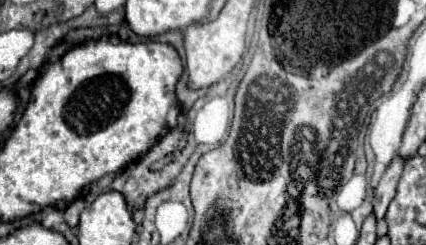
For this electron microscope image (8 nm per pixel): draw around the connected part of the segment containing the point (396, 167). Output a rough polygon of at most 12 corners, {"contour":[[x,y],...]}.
{"contour":[[395,156],[375,188],[373,212],[383,218],[397,194],[405,158]]}

